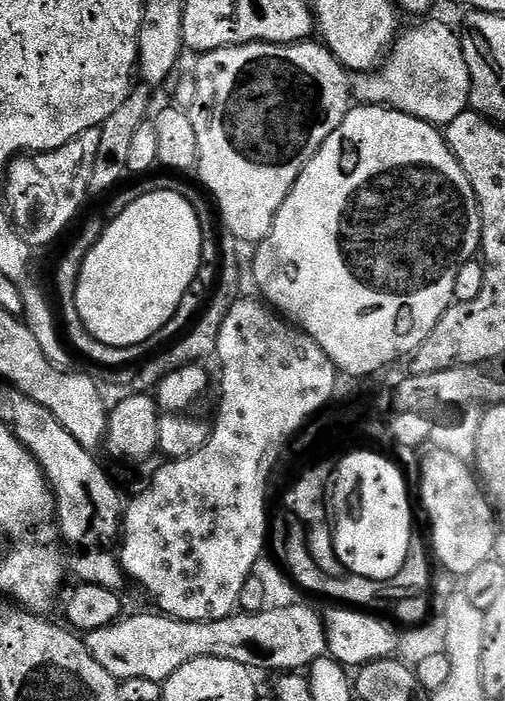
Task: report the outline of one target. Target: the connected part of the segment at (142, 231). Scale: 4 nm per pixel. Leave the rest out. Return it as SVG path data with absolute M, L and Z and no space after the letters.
M148 192L137 198L133 204L128 204L108 224L108 229L101 231L96 237L96 243L88 251L88 257L80 266L80 276L76 279L76 306L84 328L98 342L106 342L106 346L122 349L126 346L138 346L149 340L154 334L162 331L170 322L170 318L178 310L182 298L193 291L192 283L200 272L200 263L204 260L204 228L200 225L200 216L196 208L180 192Z

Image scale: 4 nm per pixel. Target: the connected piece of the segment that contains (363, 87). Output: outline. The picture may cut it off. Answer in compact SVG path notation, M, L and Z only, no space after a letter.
M420 24L417 28L401 31L388 53L388 59L375 72L360 74L352 84L353 97L364 106L384 106L395 108L427 124L447 126L458 118L458 114L469 111L472 99L472 79L470 66L466 66L466 54L460 45L460 37L444 24Z

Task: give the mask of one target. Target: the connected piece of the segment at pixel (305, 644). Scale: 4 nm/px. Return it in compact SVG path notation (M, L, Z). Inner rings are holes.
M296 603L282 609L264 609L261 612L236 612L218 620L175 620L172 617L153 612L138 614L130 618L123 617L102 630L87 633L88 653L109 670L117 681L146 678L148 681L163 683L170 674L180 669L194 658L216 657L226 661L238 662L253 670L272 670L274 674L285 671L301 671L311 667L312 663L327 655L328 636L325 634L323 617L308 606Z

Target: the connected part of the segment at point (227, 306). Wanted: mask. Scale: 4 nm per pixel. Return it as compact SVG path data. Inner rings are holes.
M228 252L224 256L224 261L220 264L220 281L216 284L216 293L213 294L212 301L209 304L207 301L203 305L200 315L196 317L194 323L179 340L139 365L138 371L140 373L133 380L130 380L133 391L136 394L151 393L159 387L161 380L171 372L179 368L186 368L191 364L200 364L204 362L207 356L210 356L210 358L215 357L216 347L218 346L218 334L222 334L222 322L226 322L226 314L230 314L232 307L241 298L240 268L236 265L235 254Z

